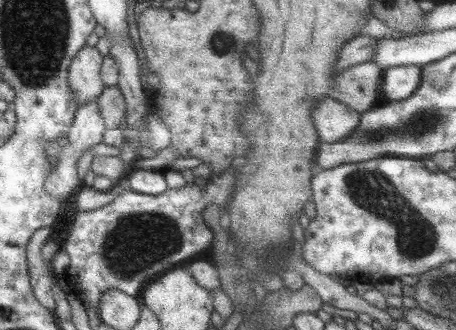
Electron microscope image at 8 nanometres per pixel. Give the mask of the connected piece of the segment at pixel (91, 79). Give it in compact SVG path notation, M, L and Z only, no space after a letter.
M83 46L75 54L69 77L77 108L85 102L93 101L102 92L105 85L100 76L102 61L103 56L96 47Z

